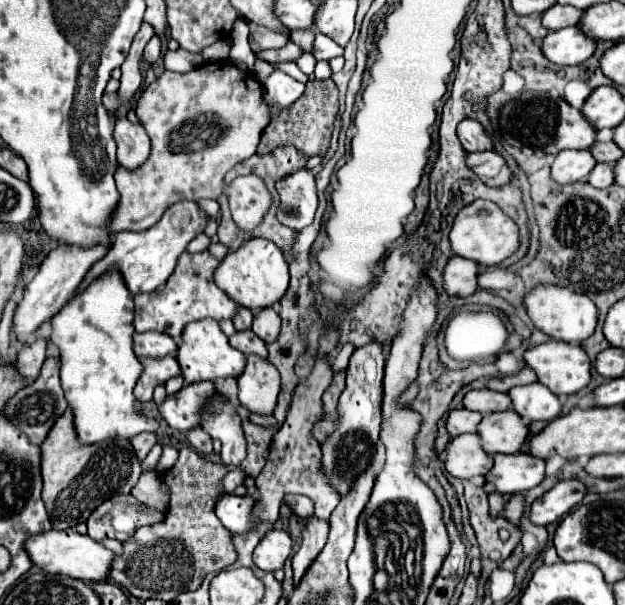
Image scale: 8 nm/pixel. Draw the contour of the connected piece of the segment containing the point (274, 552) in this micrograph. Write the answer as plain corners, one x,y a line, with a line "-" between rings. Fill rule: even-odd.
273,528
261,538
259,546
255,548
253,562
265,572
275,572
275,570
283,568
285,560
291,554
291,548
293,548
293,540
291,540
289,532

